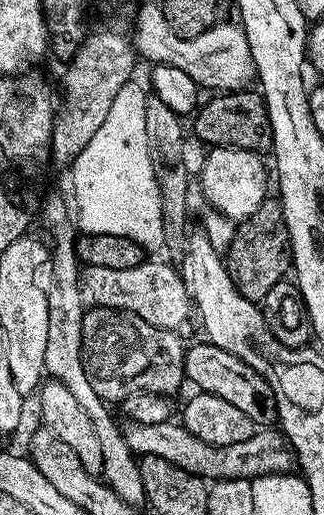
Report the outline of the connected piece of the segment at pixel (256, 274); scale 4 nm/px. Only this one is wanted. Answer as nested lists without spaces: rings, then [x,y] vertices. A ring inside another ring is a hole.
[[[266,198],[255,214],[240,221],[224,262],[231,274],[231,282],[235,282],[239,294],[254,302],[264,302],[267,290],[271,290],[271,286],[290,275],[291,245],[280,199]]]

